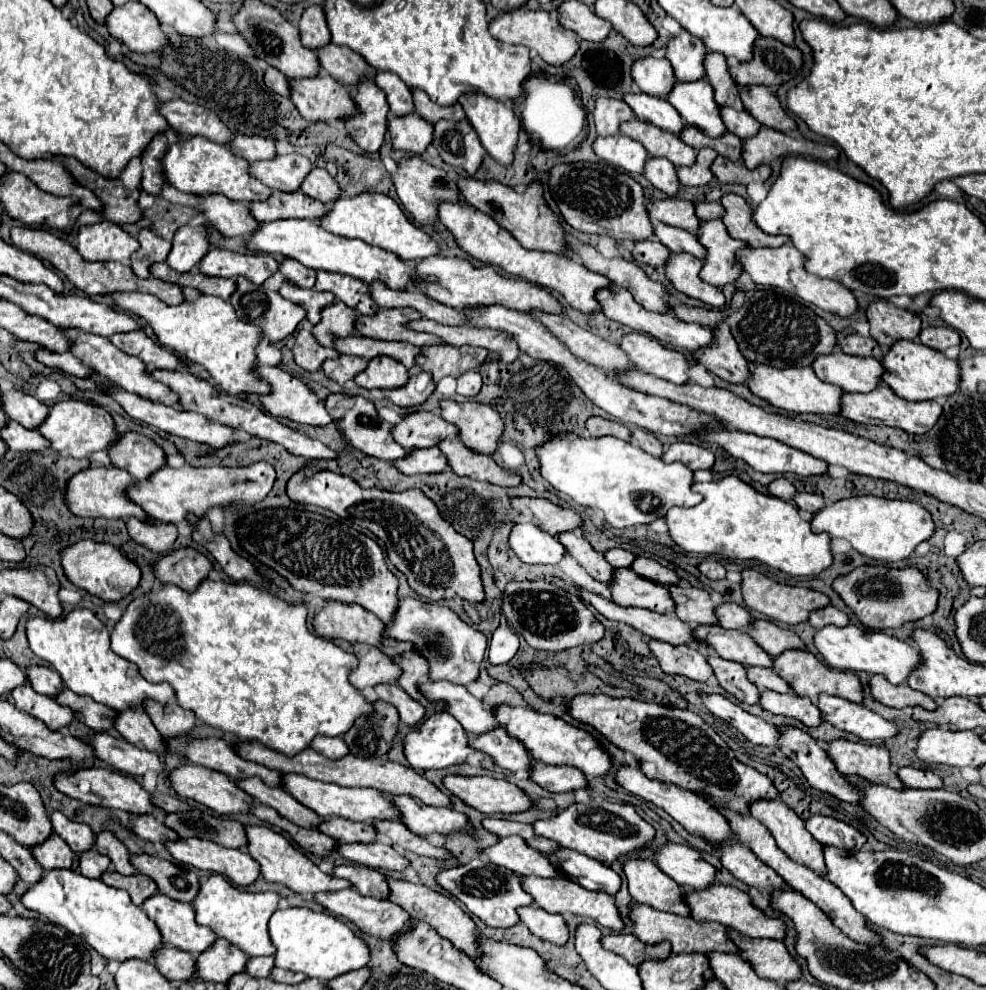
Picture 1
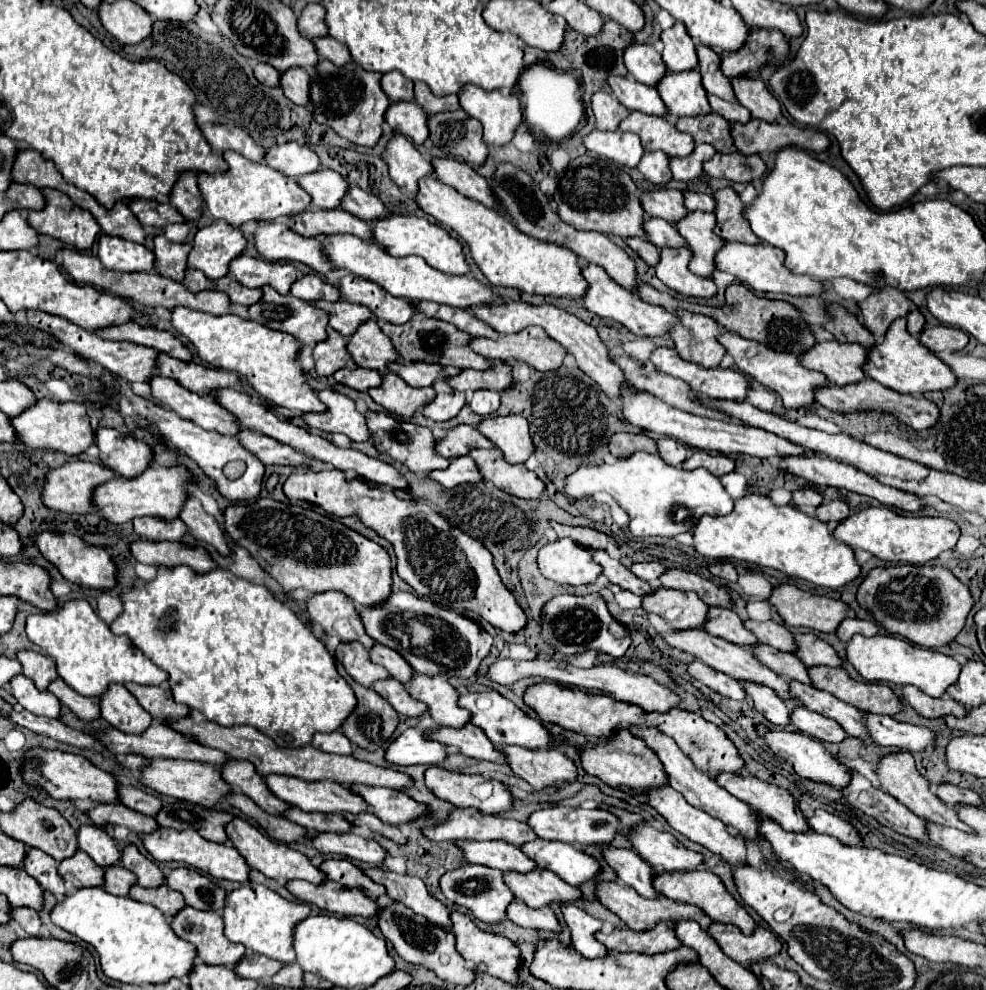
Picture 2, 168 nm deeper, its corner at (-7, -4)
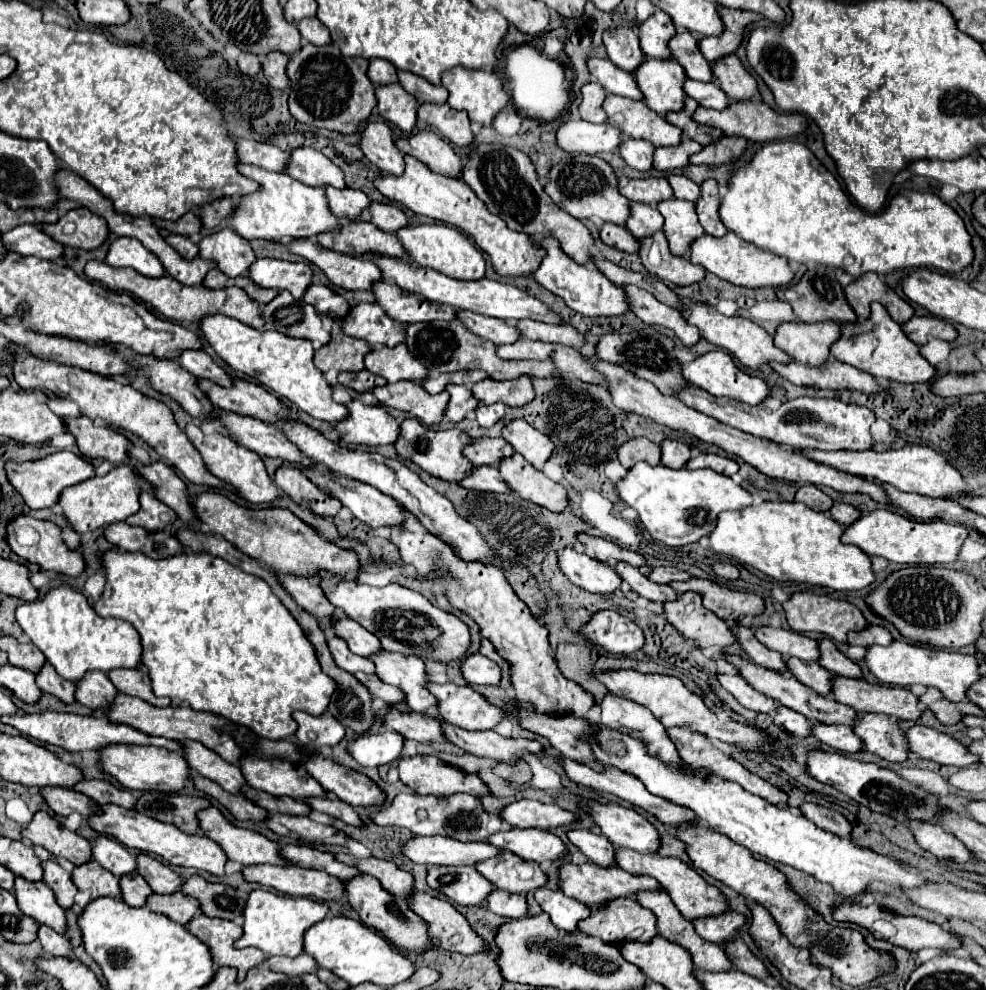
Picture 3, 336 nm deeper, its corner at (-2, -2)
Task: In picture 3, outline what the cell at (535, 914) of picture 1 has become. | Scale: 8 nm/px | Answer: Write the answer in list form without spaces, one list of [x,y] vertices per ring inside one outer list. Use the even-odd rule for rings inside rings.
[[[494,889],[492,895],[486,901],[486,907],[506,919],[520,919],[524,915],[528,915],[528,901],[524,895],[514,895],[508,891],[500,891]]]

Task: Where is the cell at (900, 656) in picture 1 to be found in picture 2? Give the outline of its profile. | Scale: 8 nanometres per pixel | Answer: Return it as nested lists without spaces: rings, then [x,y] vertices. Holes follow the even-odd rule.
[[[855,635],[847,645],[847,659],[853,663],[853,667],[861,673],[865,681],[915,685],[931,697],[943,697],[947,687],[957,683],[961,673],[961,663],[957,663],[953,657],[943,655],[935,649],[919,647],[911,641],[893,635],[877,635],[877,637]]]

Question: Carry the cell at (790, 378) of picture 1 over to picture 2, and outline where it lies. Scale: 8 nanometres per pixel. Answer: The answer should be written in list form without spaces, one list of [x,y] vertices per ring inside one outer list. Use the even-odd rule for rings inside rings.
[[[723,331],[717,341],[725,347],[727,353],[733,355],[735,359],[735,365],[741,373],[747,373],[749,377],[753,377],[755,381],[759,381],[761,385],[765,385],[767,389],[773,389],[775,393],[781,395],[783,399],[783,405],[787,409],[799,409],[799,407],[809,407],[813,401],[815,401],[815,387],[819,385],[825,385],[829,383],[825,379],[825,375],[817,373],[817,371],[811,371],[807,367],[803,367],[797,359],[797,355],[791,355],[787,351],[773,351],[769,349],[767,345],[763,343],[757,343],[757,341],[749,341],[749,339],[743,339],[741,335],[733,333],[733,331]]]

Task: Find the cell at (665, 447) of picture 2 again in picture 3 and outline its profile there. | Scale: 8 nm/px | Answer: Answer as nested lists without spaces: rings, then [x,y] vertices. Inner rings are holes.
[[[664,439],[660,449],[662,449],[662,463],[670,469],[680,469],[690,459],[690,447],[682,441]]]

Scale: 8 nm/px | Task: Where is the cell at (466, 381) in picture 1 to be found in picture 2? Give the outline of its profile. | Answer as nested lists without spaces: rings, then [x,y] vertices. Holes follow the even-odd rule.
[[[477,391],[477,393],[473,393],[471,403],[469,403],[471,411],[481,417],[495,413],[499,409],[499,405],[501,405],[501,395],[497,391]]]

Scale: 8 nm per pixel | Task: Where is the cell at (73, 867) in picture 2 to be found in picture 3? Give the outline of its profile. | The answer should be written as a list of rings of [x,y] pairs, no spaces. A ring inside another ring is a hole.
[[[94,859],[78,865],[72,869],[72,881],[80,891],[90,891],[90,899],[96,897],[118,897],[118,877],[108,873],[106,869],[100,869]]]

